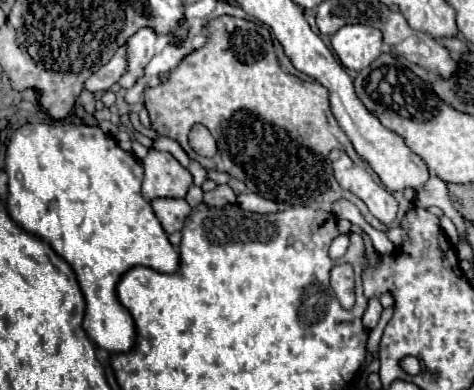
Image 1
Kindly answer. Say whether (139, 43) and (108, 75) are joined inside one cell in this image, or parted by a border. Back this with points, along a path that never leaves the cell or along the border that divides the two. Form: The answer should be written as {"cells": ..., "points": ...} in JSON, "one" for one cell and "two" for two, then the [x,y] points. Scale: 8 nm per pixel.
{"cells":"two","points":[[117,86],[118,80],[122,77],[123,71],[126,71],[127,68],[125,45]]}

